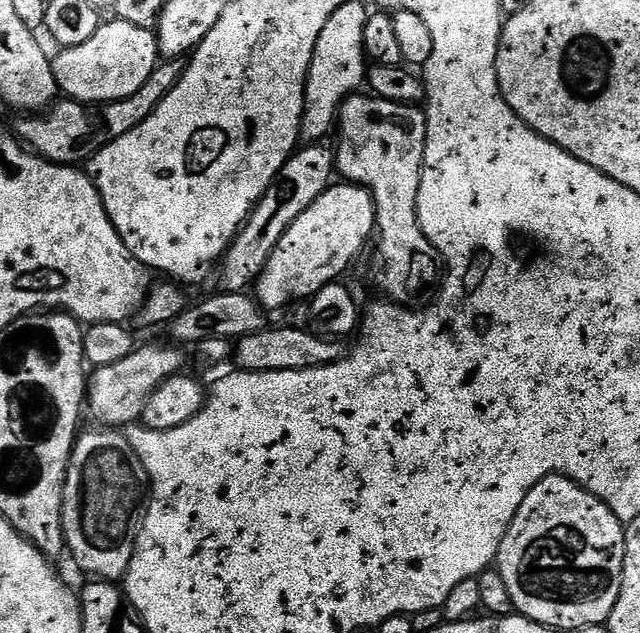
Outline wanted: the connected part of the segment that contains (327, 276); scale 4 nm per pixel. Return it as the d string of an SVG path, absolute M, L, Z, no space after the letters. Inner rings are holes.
M332 183L319 196L314 203L281 235L281 243L269 255L269 263L263 268L258 281L253 286L253 296L264 310L281 311L290 301L307 301L315 297L317 291L326 285L334 285L340 280L339 277L355 260L359 257L359 252L367 245L367 240L373 237L377 226L375 224L375 201L371 198L371 193L363 188L362 185L353 185L350 183Z

